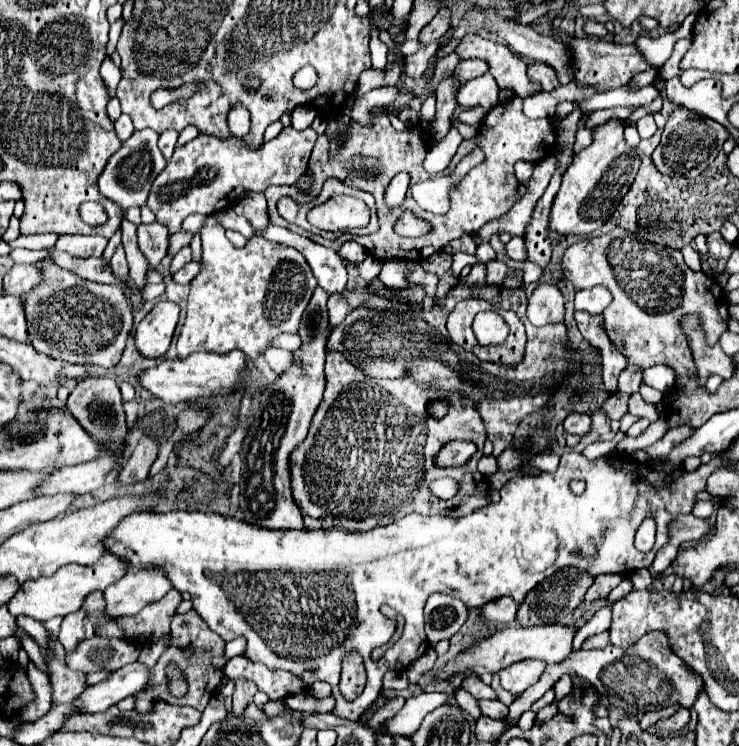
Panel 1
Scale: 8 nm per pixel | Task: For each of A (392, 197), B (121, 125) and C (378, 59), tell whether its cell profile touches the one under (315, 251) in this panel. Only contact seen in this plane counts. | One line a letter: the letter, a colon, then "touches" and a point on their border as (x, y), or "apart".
A: apart
B: apart
C: apart

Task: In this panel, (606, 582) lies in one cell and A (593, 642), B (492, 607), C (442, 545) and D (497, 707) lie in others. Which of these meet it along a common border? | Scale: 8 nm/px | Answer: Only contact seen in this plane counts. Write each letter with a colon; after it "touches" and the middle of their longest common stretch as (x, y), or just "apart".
A: apart
B: apart
C: touches (611, 573)
D: apart

